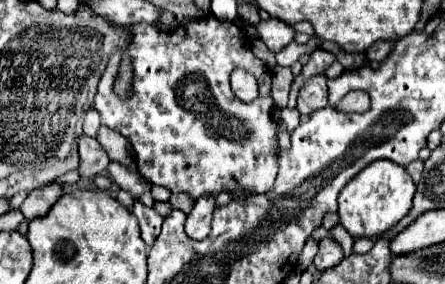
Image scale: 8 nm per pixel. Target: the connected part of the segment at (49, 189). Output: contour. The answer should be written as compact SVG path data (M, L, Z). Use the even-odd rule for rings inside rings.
M56 181L44 185L44 187L34 189L34 191L24 199L24 203L20 205L20 211L24 213L26 221L30 221L30 219L34 219L34 217L40 217L40 215L46 215L48 209L60 199L62 191L64 191L62 185L56 183Z

